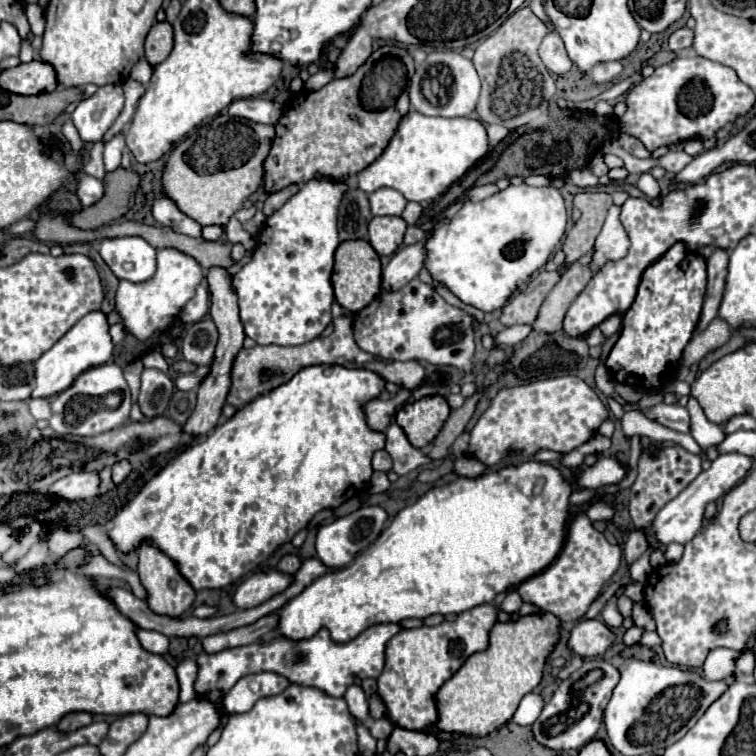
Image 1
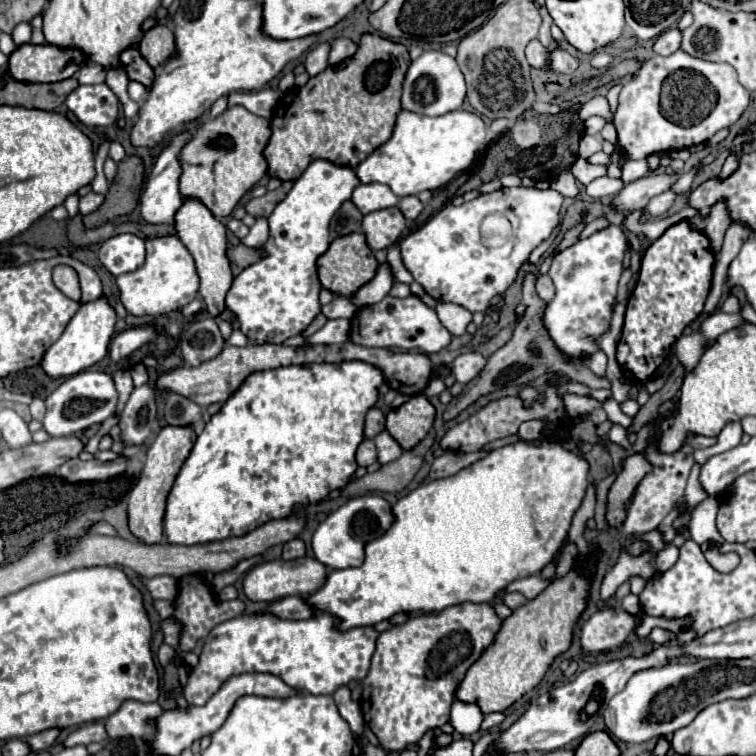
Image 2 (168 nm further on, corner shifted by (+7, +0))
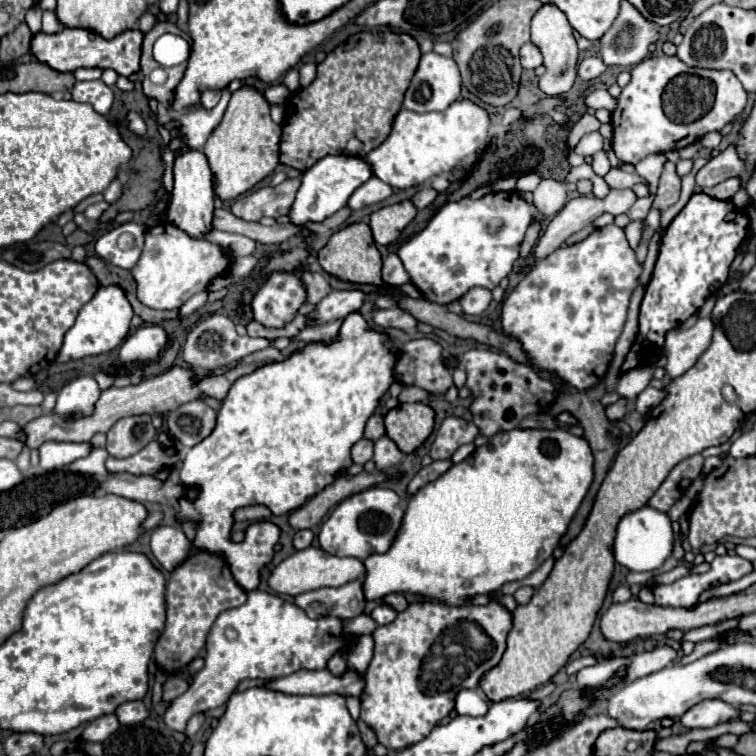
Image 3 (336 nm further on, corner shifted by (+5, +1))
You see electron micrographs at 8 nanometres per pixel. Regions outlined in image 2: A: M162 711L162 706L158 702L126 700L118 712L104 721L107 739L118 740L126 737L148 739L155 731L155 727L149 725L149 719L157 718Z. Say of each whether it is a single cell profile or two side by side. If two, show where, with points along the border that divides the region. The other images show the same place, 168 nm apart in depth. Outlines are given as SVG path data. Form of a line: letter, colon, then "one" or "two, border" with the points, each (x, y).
A: one

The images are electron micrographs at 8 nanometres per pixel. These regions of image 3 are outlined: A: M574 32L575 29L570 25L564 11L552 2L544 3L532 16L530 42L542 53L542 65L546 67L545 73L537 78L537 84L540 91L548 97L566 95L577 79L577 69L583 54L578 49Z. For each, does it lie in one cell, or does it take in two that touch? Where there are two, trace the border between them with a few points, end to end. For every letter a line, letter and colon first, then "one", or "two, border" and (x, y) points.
A: one

